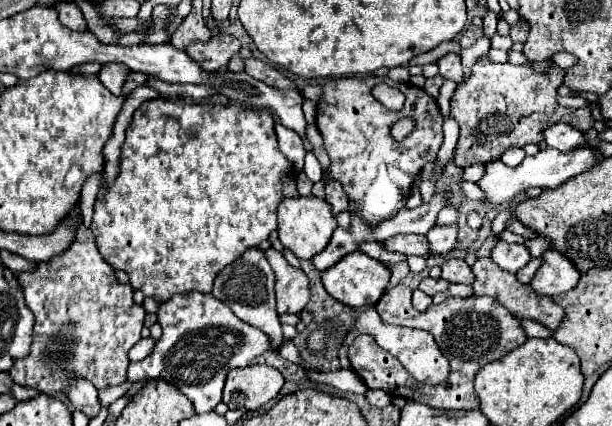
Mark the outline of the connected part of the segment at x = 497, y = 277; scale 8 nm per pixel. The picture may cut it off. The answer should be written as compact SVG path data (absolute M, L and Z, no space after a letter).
M479 258L479 260L473 264L473 274L475 274L475 282L473 282L475 296L489 296L489 298L497 300L497 302L503 304L515 318L537 320L537 322L541 322L545 328L549 328L551 332L555 332L555 330L559 328L559 324L563 322L565 310L563 310L559 304L555 304L553 298L535 294L527 284L521 284L515 274L501 270L491 258Z

